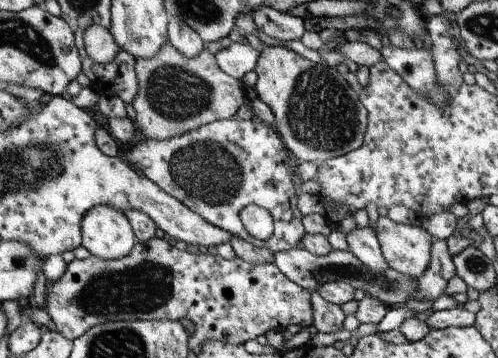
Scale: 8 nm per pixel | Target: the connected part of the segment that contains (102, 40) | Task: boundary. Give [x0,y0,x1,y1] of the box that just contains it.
[83,24,121,64]

